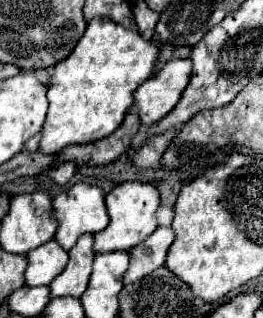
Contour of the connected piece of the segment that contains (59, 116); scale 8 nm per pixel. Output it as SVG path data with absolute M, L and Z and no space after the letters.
M95 17L73 53L55 65L47 91L49 113L41 131L41 151L59 153L69 145L91 143L111 135L131 109L137 85L153 77L157 57L159 47L155 41L145 39L139 31Z

